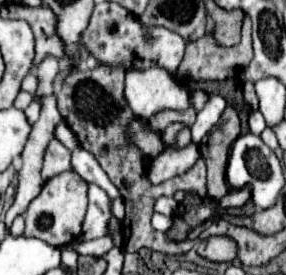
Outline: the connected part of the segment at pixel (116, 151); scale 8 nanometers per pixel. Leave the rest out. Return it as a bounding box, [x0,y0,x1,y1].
[58,66,206,254]

